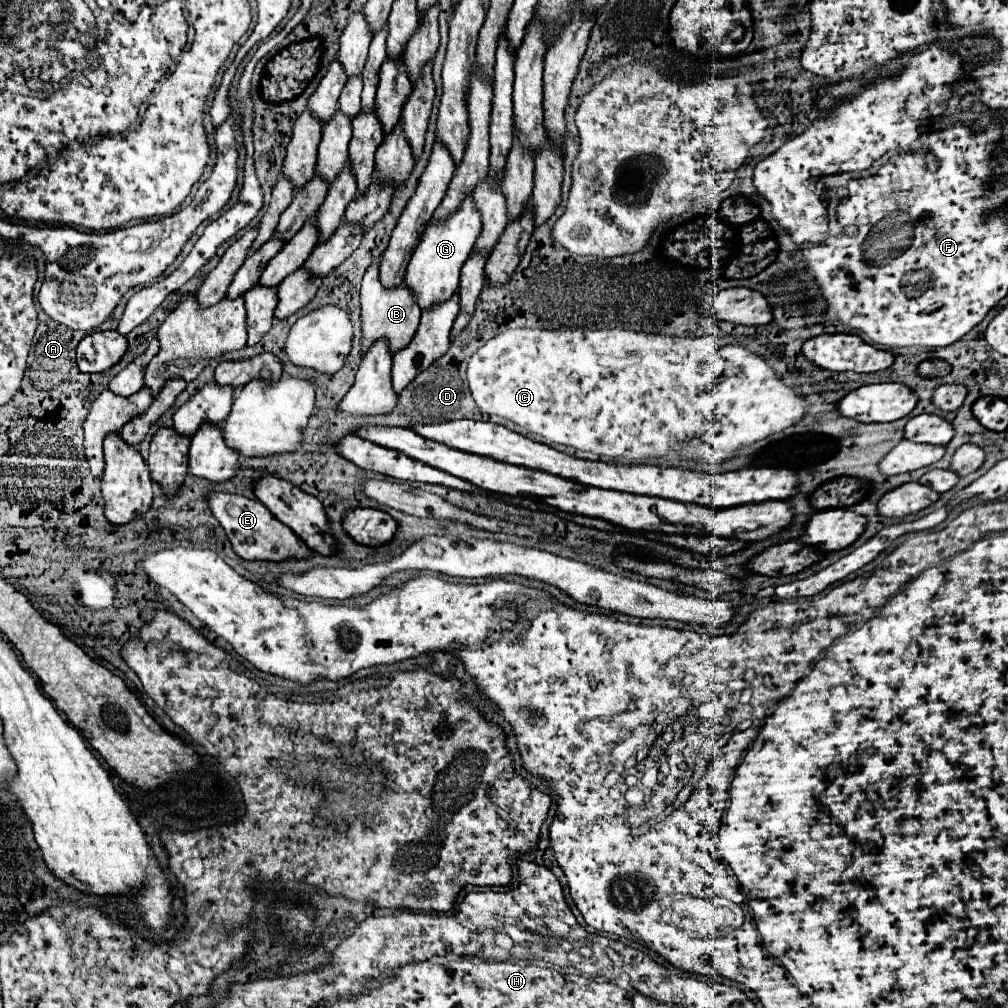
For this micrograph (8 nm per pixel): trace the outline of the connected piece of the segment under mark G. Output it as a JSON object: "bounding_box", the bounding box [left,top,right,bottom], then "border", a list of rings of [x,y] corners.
{"bounding_box":[405,196,481,308],"border":[[[465,196],[461,206],[439,222],[429,222],[421,234],[417,248],[411,254],[405,284],[413,286],[413,294],[417,294],[417,302],[421,308],[429,308],[441,300],[447,300],[459,286],[459,270],[469,258],[475,240],[481,234],[481,214],[475,206],[473,196]]]}

